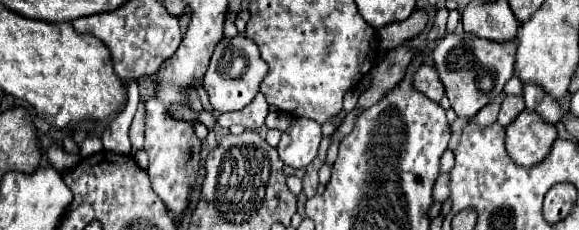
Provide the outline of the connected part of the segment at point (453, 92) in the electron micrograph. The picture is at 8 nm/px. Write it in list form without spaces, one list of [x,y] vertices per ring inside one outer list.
[[[449,33],[445,35],[433,49],[433,63],[437,69],[437,75],[445,87],[445,95],[451,101],[451,107],[455,109],[455,113],[459,117],[475,117],[497,93],[503,91],[505,83],[513,77],[513,57],[515,57],[515,49],[517,49],[517,39],[511,43],[495,43],[495,41],[485,41],[479,37],[471,37],[469,33],[457,35],[457,33]]]

